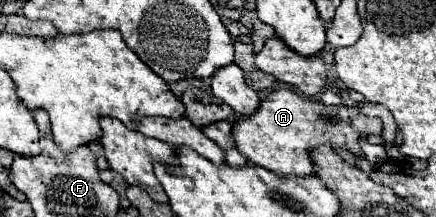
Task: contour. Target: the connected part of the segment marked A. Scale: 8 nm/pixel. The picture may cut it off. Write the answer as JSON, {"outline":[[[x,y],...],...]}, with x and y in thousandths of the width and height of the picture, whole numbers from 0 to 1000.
{"outline":[[[670,410],[619,419],[596,493],[578,530],[541,530],[532,558],[532,641],[541,687],[583,760],[601,760],[642,806],[716,806],[711,687],[729,668],[789,668],[812,714],[826,714],[826,631],[872,622],[876,558],[867,539],[839,539],[821,493],[752,493],[711,447],[693,447]]]}

